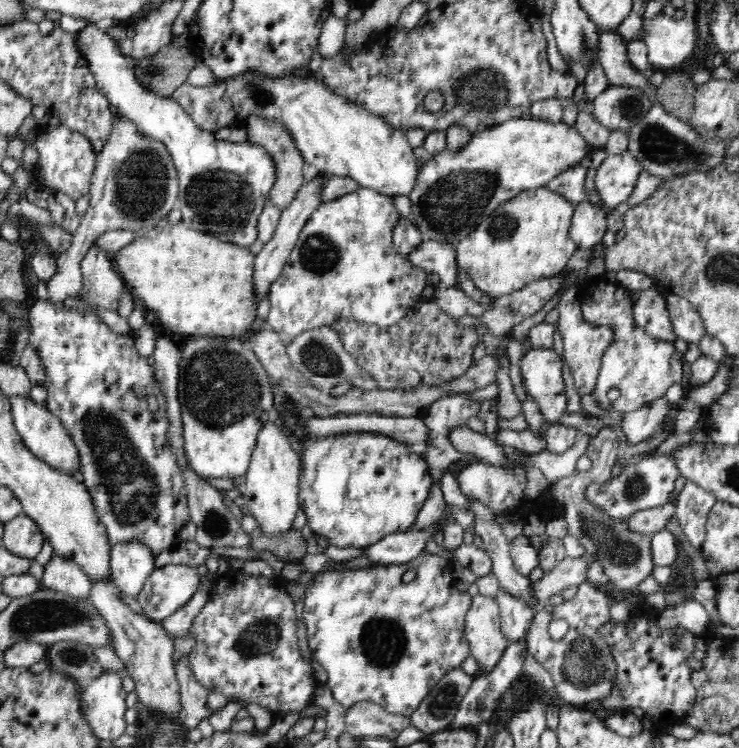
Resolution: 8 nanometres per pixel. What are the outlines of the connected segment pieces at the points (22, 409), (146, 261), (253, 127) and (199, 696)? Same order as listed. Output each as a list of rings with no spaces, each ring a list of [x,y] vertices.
[[[8,398],[12,424],[16,427],[16,432],[20,435],[24,446],[41,461],[46,461],[46,464],[51,465],[52,468],[80,478],[80,463],[77,462],[76,445],[62,426],[61,420],[54,416],[46,407],[34,404],[28,398]]]
[[[182,221],[175,225],[160,222],[134,238],[124,249],[111,253],[110,258],[116,273],[124,281],[126,292],[132,295],[132,299],[140,300],[140,304],[154,310],[169,335],[177,332],[196,336],[241,336],[245,339],[259,322],[257,306],[252,299],[255,255],[249,247],[240,247],[220,240],[217,235],[188,228]]]
[[[251,116],[248,119],[247,126],[248,142],[257,147],[264,148],[272,158],[273,164],[276,166],[276,181],[269,193],[269,200],[272,201],[280,210],[284,210],[296,197],[301,188],[304,178],[302,167],[305,163],[301,153],[297,151],[296,144],[293,143],[293,137],[281,124],[269,123],[268,120],[262,120],[260,116]]]
[[[184,655],[176,662],[175,672],[180,691],[182,712],[186,727],[190,730],[196,728],[203,718],[209,718],[212,714],[206,707],[209,690],[198,683],[189,665],[189,656]]]

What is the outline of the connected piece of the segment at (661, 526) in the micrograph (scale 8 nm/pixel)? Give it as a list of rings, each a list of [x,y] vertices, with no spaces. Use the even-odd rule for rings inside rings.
[[[670,502],[659,507],[649,505],[644,510],[636,510],[629,518],[628,526],[632,532],[640,532],[652,537],[656,532],[666,529],[668,520],[675,516],[675,510],[675,505]]]

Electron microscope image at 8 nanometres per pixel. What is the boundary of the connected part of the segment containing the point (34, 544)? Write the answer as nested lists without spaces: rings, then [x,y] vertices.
[[[23,514],[6,522],[3,547],[20,558],[34,559],[45,541],[41,527],[28,515]]]

